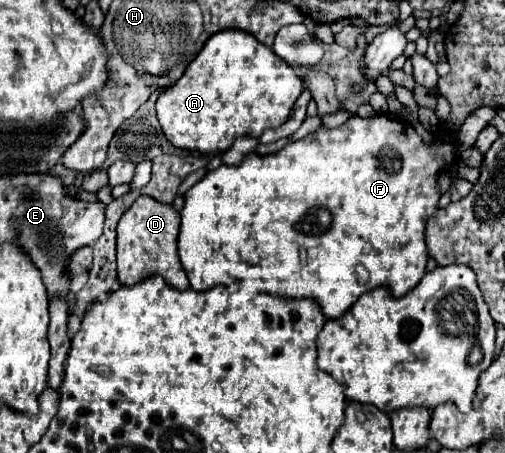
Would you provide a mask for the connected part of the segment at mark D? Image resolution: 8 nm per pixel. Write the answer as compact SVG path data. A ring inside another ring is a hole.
M138 196L118 222L116 256L118 256L118 280L122 286L134 286L140 280L162 276L168 286L176 290L188 290L188 278L178 260L178 228L180 214L172 204L160 204L150 196Z

